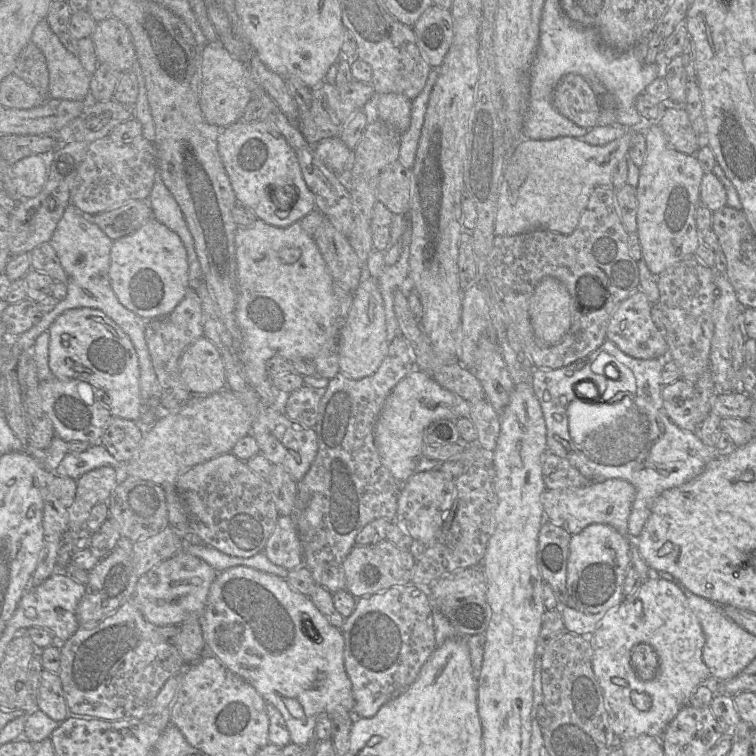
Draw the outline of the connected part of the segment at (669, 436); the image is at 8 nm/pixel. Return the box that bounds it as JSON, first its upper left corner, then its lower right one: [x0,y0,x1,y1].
[532,339,715,539]

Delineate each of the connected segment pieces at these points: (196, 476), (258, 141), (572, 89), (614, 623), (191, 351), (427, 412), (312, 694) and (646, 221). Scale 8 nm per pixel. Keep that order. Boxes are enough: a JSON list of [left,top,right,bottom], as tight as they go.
[[175,453,279,558],[217,120,316,228],[552,73,599,127],[589,578,712,741],[179,336,227,394],[374,368,468,484],[201,566,354,747],[636,124,705,276]]

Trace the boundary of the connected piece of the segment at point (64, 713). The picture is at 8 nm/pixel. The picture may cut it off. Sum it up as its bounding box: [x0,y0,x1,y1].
[37,669,70,723]

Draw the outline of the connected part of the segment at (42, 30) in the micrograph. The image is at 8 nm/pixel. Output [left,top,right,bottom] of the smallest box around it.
[30,18,91,101]

